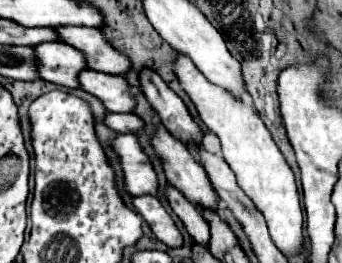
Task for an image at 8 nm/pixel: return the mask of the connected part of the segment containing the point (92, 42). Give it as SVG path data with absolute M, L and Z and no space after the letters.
M58 27L60 41L80 49L88 57L88 67L104 73L116 73L124 75L132 69L130 57L124 57L122 53L116 53L108 41L104 41L104 33L100 29L92 27Z

